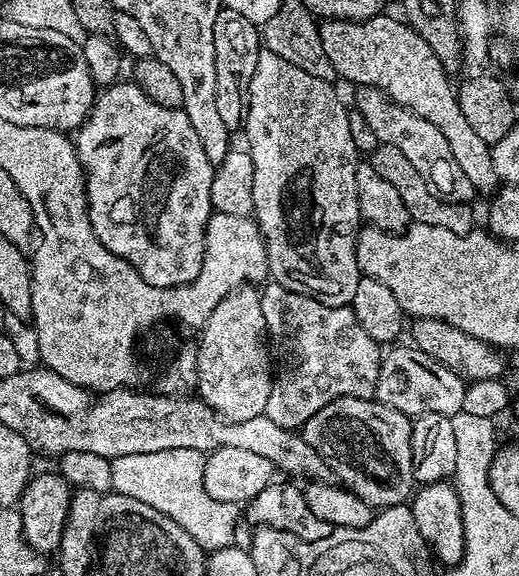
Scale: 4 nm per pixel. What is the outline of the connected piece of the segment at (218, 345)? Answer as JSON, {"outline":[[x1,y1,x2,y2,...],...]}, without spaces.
{"outline":[[250,284,231,289,210,313,199,336,195,365,198,398,229,422,245,422,262,416,269,401,273,361,266,341,260,290]]}

